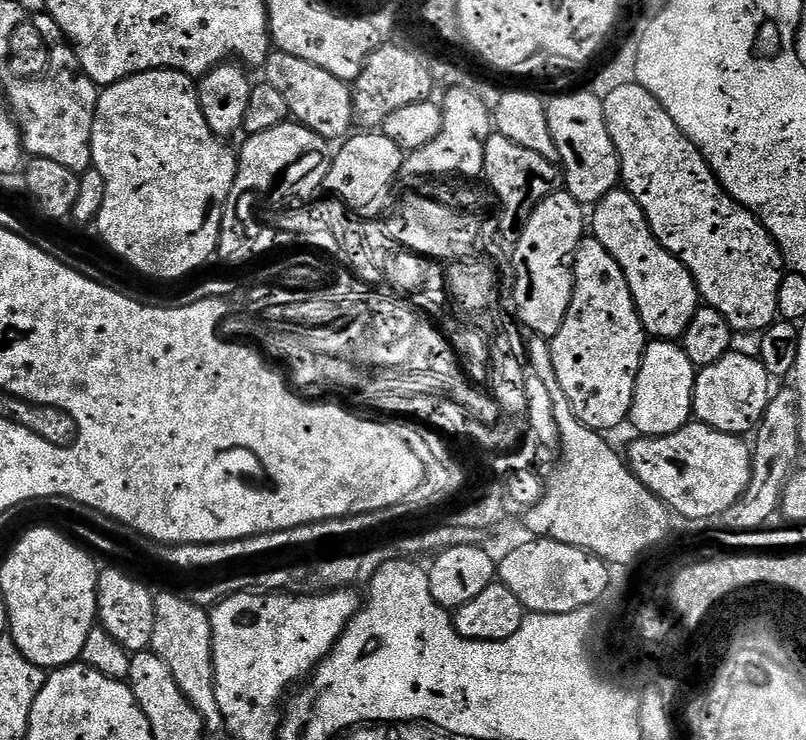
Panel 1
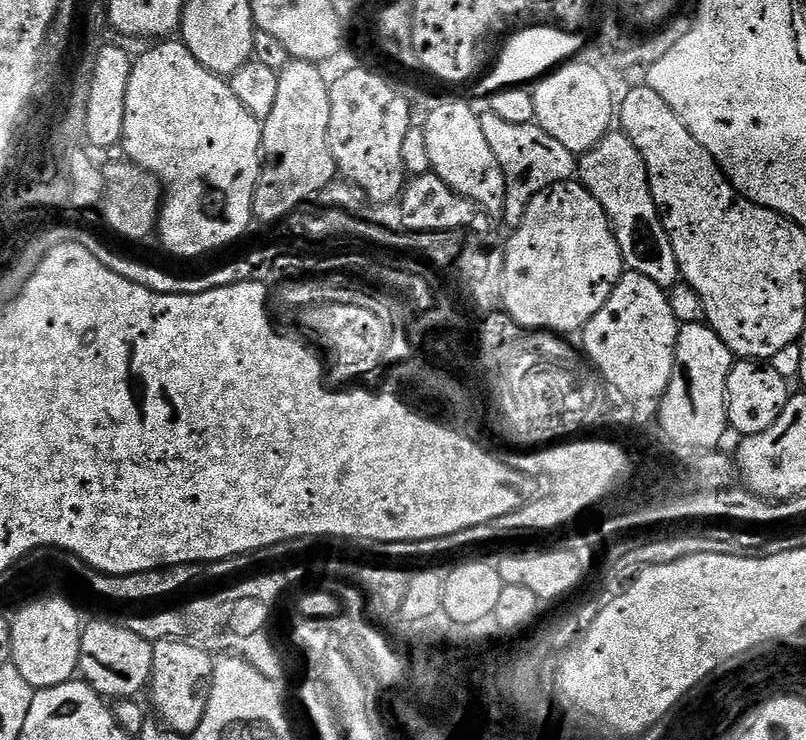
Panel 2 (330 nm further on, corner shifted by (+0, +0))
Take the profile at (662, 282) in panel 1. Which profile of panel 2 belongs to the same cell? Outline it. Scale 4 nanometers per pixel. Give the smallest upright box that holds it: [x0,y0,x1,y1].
[578,131,681,290]

